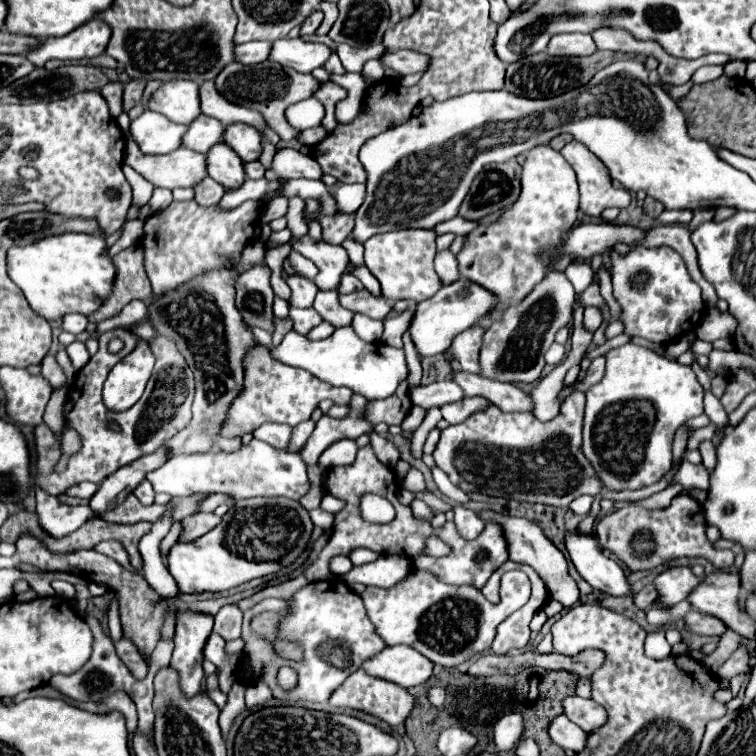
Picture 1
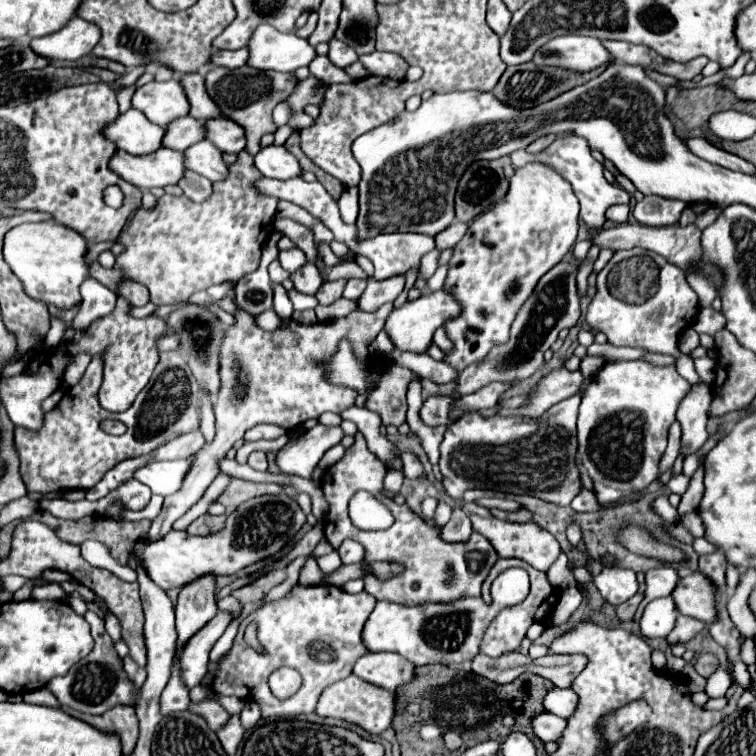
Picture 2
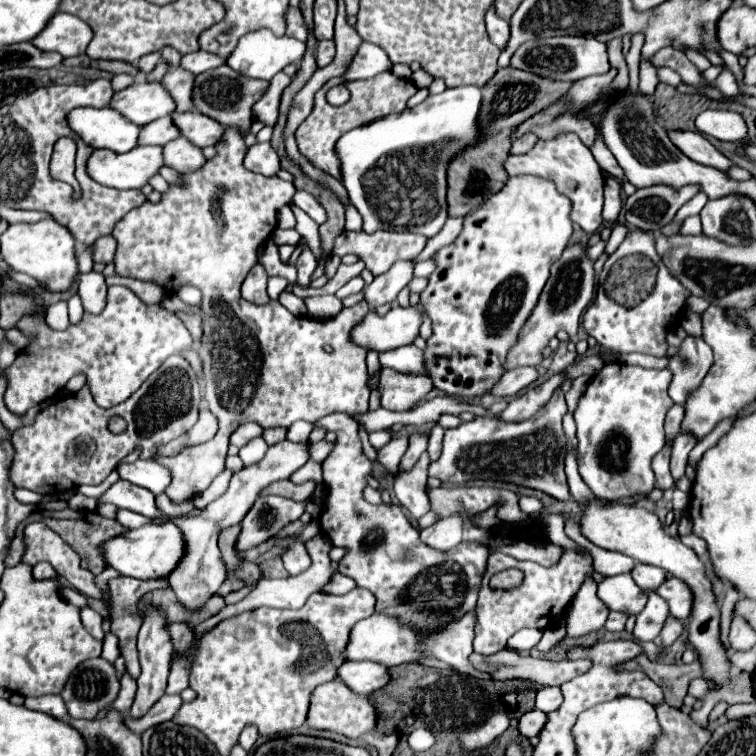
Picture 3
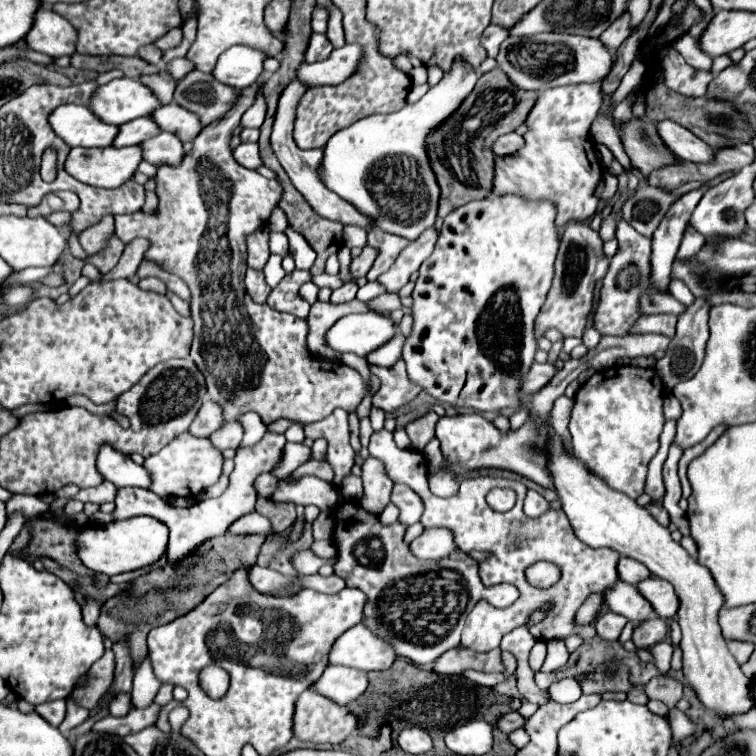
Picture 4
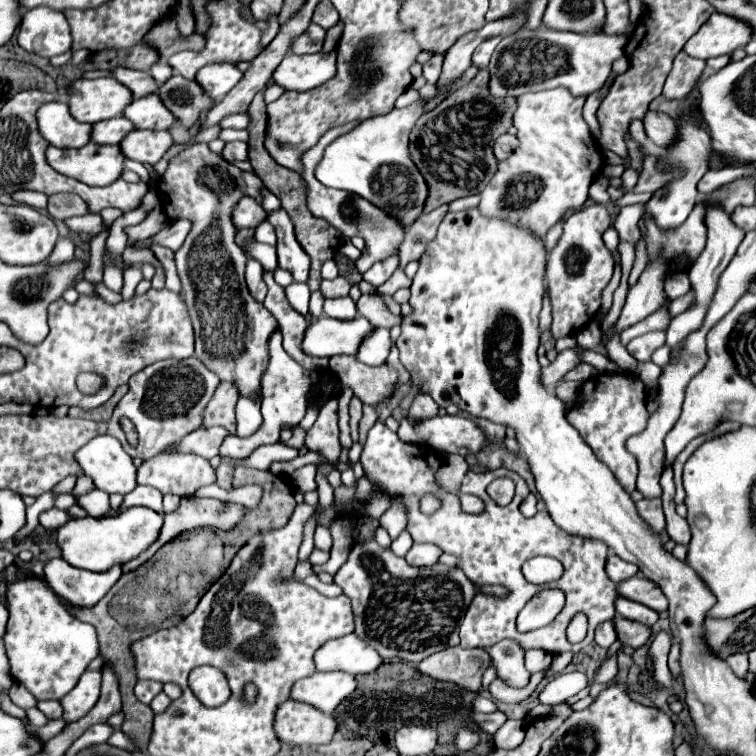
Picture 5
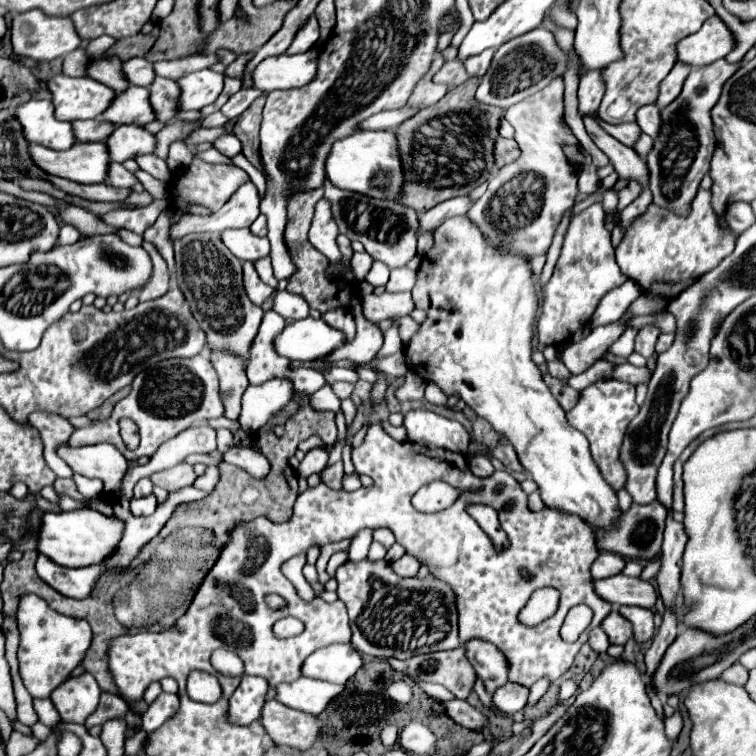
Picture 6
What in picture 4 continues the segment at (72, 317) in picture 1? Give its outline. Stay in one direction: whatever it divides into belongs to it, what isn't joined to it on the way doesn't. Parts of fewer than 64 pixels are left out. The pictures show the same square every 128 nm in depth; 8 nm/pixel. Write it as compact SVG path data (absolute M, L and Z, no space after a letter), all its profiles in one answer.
M136 238L130 244L126 244L126 248L124 248L120 260L118 260L118 264L104 276L104 280L132 278L136 274L136 270L138 270L140 260L146 254L146 248L148 248L148 240L144 240L144 238Z

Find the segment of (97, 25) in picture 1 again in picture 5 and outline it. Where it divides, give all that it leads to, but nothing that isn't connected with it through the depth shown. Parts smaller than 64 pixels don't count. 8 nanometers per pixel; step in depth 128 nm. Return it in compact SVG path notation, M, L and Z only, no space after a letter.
M46 6L24 12L18 28L18 46L26 52L68 52L72 34L62 12Z

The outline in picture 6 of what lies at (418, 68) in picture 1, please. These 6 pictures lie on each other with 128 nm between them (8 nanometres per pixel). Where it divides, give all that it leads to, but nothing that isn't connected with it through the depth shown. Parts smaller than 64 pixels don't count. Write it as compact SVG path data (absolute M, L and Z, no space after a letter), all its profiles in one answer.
M316 48L302 54L278 54L262 60L252 72L252 86L262 92L300 88L316 76Z

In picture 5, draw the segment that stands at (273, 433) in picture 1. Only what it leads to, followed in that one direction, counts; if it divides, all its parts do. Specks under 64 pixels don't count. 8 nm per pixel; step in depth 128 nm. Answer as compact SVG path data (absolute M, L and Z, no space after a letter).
M198 428L198 430L190 432L188 436L184 436L182 440L174 442L170 448L180 454L188 452L188 454L198 454L198 456L210 460L218 454L218 448L226 434L228 434L228 430L224 430L224 428Z

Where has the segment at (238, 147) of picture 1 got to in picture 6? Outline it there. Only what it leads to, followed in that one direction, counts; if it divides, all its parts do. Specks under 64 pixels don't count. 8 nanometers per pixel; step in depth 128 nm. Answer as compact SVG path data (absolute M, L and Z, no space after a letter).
M128 86L124 92L116 94L112 104L108 106L106 112L100 114L100 118L116 126L120 124L144 126L152 122L152 106L148 104L148 88Z

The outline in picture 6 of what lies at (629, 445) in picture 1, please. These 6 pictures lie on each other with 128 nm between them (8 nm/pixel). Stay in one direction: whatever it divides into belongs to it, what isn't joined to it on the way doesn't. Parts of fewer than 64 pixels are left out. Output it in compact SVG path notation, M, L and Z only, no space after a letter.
M616 378L600 380L600 382L590 384L588 388L584 388L580 392L576 406L570 412L566 412L568 422L588 438L592 458L594 458L596 466L600 468L604 480L608 480L608 484L614 490L620 490L624 486L624 466L620 464L618 450L620 450L624 432L626 432L630 420L638 412L638 404L634 400L634 394L636 394L636 390L628 382L622 382Z

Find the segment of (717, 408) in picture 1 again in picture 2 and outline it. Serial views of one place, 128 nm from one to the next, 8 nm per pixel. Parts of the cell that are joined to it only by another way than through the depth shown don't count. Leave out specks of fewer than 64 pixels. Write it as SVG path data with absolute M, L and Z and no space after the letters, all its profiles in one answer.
M632 248L632 250L618 250L614 252L614 256L610 258L610 262L604 266L604 270L598 274L598 280L596 280L596 296L592 298L590 306L588 306L588 312L586 312L586 322L588 326L592 328L592 332L602 332L606 334L608 342L614 344L614 346L630 346L630 348L644 348L648 352L656 352L656 354L668 354L668 356L674 356L676 358L676 370L682 378L686 378L690 384L698 384L700 382L700 376L696 374L694 370L694 362L690 356L682 354L678 350L678 334L682 330L686 330L696 312L698 312L698 296L696 292L690 288L690 284L686 282L686 276L684 272L680 272L680 268L668 264L662 256L656 256L652 254L654 262L660 266L660 274L658 274L658 290L652 298L640 302L640 304L628 304L628 302L622 302L618 298L614 298L608 288L606 288L606 276L608 272L624 258L630 258L630 256L636 256L636 254L652 254L652 252L646 252L642 248Z

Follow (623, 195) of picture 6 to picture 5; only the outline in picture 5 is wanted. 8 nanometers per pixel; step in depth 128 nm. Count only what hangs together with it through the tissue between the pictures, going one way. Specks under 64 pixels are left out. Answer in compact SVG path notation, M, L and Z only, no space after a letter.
M652 154L652 156L648 156L644 160L644 168L642 168L642 172L638 176L638 182L636 182L636 186L634 186L632 192L656 192L670 178L672 178L670 174L660 174L656 170L656 154Z

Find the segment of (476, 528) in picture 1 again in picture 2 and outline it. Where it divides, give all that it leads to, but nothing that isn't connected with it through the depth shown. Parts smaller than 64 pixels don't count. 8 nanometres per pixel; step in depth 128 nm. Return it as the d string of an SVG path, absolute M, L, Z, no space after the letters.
M454 508L448 524L440 528L440 538L446 542L464 542L472 534L472 526L468 516L464 516L462 508Z

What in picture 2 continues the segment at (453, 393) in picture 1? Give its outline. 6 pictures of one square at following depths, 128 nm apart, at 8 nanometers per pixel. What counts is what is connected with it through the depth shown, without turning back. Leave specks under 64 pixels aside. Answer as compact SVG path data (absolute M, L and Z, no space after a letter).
M562 260L540 280L540 284L534 288L532 296L526 300L524 308L520 308L516 320L512 322L508 344L494 348L480 364L474 364L462 372L462 376L458 378L458 392L462 396L476 392L478 388L482 388L484 384L490 384L494 380L530 378L544 364L544 352L558 338L558 332L564 328L576 326L576 322L580 318L580 300L582 298L578 294L576 274L578 274L578 262Z

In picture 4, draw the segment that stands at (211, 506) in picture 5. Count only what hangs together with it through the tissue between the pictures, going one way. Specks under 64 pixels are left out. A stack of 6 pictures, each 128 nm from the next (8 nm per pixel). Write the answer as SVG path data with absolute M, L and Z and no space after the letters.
M248 512L240 516L228 528L230 534L258 534L258 532L268 532L268 530L270 530L270 522L258 512Z

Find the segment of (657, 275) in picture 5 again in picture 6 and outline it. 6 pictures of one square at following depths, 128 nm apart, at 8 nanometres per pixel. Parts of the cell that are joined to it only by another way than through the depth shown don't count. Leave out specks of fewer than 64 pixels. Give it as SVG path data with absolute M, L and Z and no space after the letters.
M624 314L614 324L594 328L580 342L566 344L566 348L562 352L562 364L570 370L570 374L576 376L576 374L582 374L584 370L588 370L608 350L608 346L624 332L624 320L628 320L628 318L630 316Z

